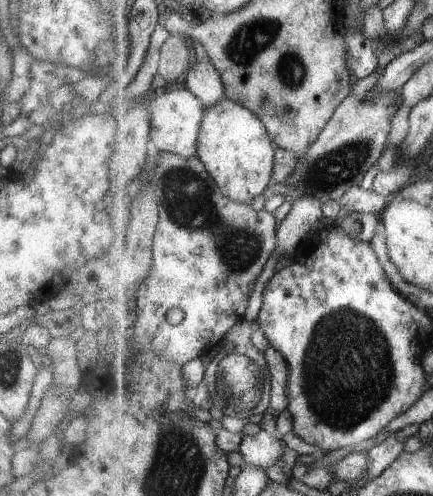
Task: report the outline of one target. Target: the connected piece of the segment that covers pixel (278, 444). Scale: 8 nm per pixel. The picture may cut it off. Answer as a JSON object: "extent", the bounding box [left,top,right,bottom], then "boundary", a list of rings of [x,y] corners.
{"extent":[237,430,291,469],"boundary":[[[265,430],[253,435],[243,434],[243,440],[237,452],[248,464],[265,469],[275,464],[280,465],[285,460],[285,454],[291,450],[282,438],[283,436],[276,432]]]}

